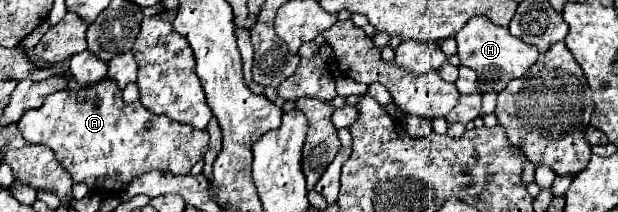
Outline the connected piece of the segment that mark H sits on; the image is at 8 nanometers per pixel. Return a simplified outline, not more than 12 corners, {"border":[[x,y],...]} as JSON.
{"border":[[484,16],[454,38],[483,93],[502,92],[538,48]]}

